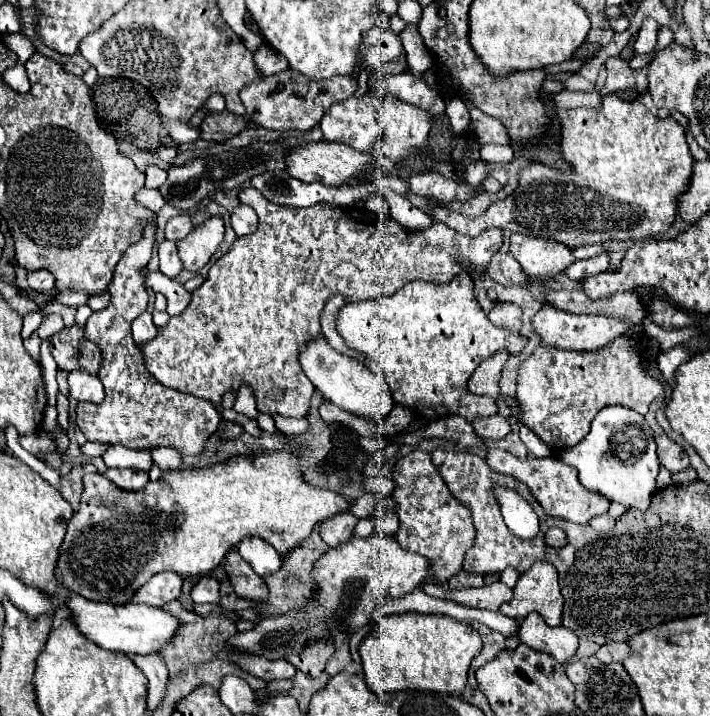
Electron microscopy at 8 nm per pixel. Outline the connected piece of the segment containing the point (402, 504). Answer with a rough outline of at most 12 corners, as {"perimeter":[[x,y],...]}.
{"perimeter":[[430,454],[394,468],[400,546],[446,582],[474,546],[470,512]]}

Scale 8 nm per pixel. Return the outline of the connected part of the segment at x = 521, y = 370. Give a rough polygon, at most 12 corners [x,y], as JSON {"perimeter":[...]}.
{"perimeter":[[648,338],[538,348],[518,366],[522,422],[576,446],[610,404],[646,414],[664,386]]}

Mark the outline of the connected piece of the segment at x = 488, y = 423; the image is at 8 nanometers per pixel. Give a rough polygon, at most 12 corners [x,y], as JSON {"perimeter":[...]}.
{"perimeter":[[502,414],[472,422],[484,440],[500,440],[512,428]]}

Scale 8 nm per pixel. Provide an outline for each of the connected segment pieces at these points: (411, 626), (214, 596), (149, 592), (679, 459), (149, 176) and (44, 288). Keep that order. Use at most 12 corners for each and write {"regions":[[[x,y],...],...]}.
{"regions":[[[440,614],[382,616],[360,644],[374,692],[458,696],[482,640]],[[204,576],[192,588],[196,604],[220,604],[220,582]],[[162,572],[132,598],[134,604],[164,606],[178,600],[182,576]],[[656,436],[660,464],[672,474],[690,466],[686,450],[672,438]],[[160,166],[146,168],[146,186],[160,188],[168,172]],[[34,270],[28,274],[28,286],[38,292],[54,288],[50,270]]]}

